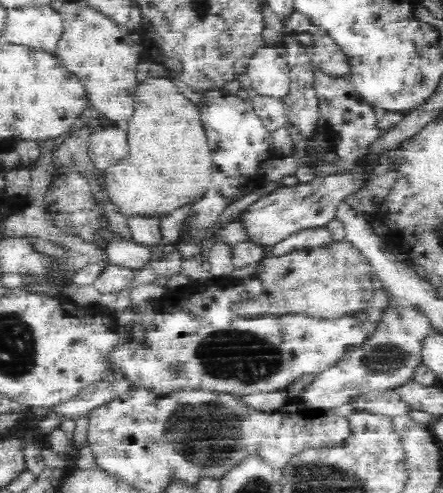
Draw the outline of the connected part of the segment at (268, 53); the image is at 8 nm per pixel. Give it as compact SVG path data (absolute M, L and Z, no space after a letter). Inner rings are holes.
M275 45L259 47L249 59L246 73L251 79L251 87L257 91L258 94L264 96L271 96L277 99L285 97L290 88L290 67L284 52L281 47Z

